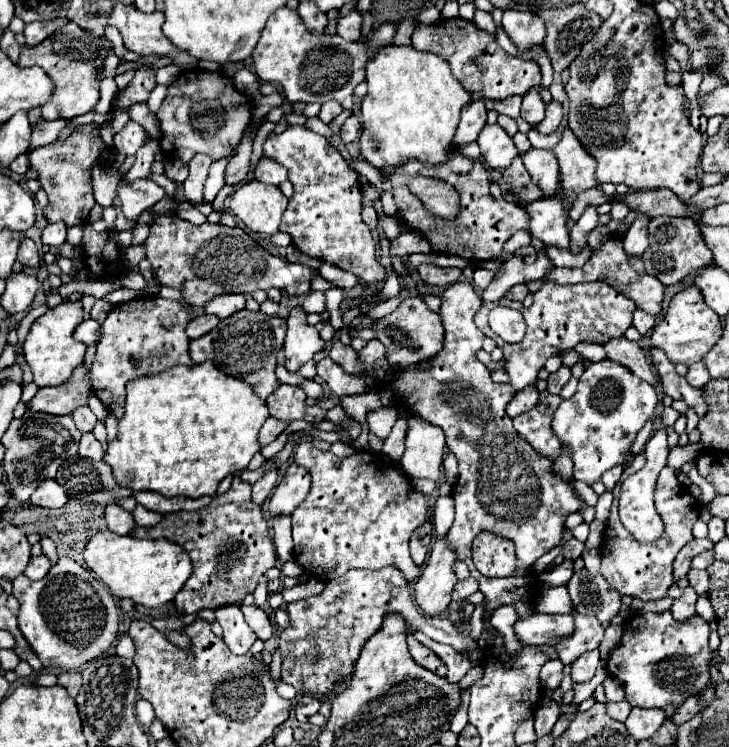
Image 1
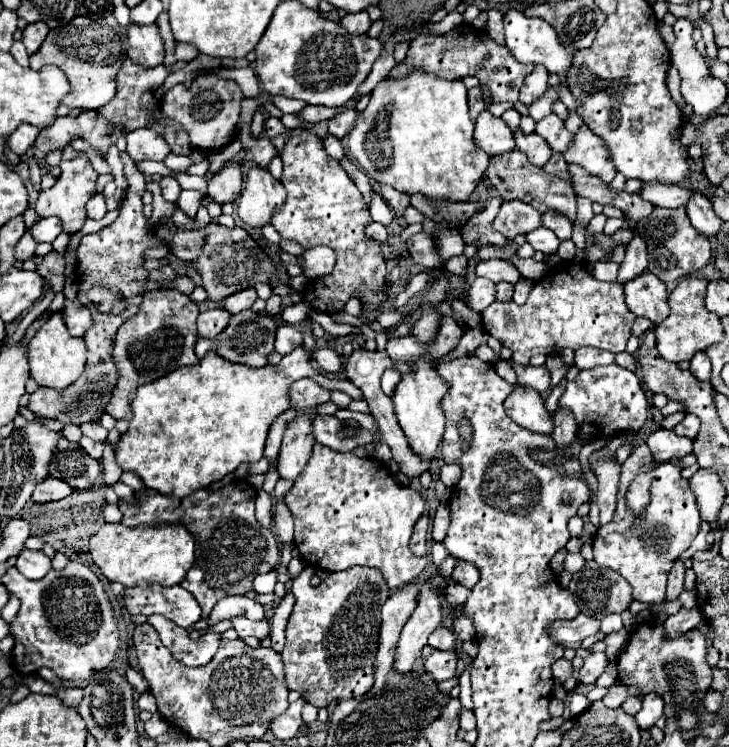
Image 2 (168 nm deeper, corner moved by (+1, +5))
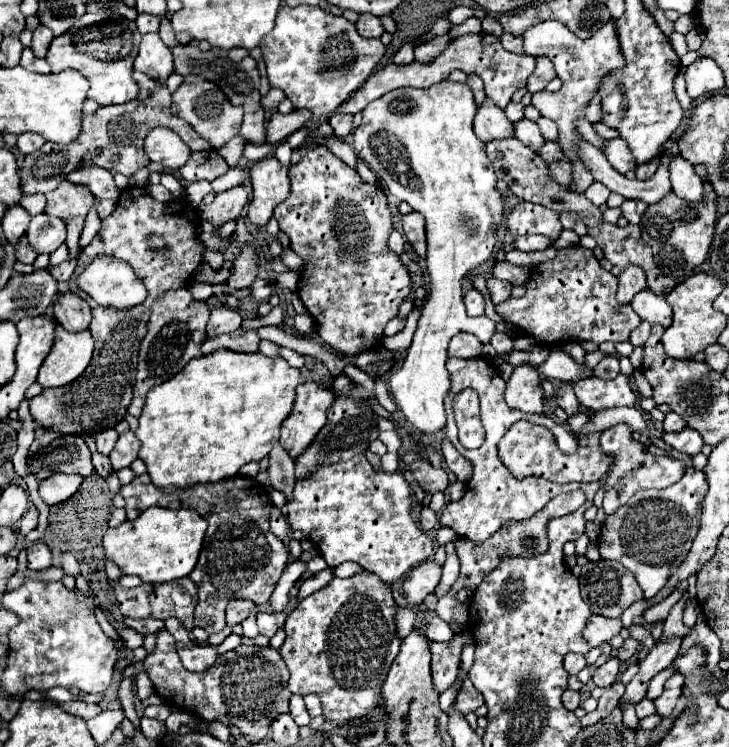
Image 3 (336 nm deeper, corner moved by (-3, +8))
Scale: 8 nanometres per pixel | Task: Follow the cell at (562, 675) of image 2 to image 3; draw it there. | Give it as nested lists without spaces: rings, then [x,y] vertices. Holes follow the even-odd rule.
[[[569,653],[569,655],[565,657],[565,669],[567,669],[569,675],[577,675],[585,665],[587,665],[587,663],[585,663],[585,657],[579,655],[579,653]]]

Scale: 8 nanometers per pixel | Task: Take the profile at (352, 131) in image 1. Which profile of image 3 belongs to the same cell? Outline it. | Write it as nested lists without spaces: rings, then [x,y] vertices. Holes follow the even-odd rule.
[[[333,115],[333,117],[329,117],[329,125],[333,127],[333,131],[339,139],[345,139],[345,137],[351,135],[351,121],[353,121],[353,115]]]

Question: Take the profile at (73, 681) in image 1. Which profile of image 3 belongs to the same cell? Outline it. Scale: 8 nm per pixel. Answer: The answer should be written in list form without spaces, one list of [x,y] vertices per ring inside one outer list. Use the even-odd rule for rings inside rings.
[[[67,701],[67,703],[61,703],[61,707],[67,713],[71,713],[71,715],[83,719],[83,721],[87,721],[87,719],[91,719],[91,717],[95,717],[95,715],[101,713],[101,707],[99,705],[85,703],[85,701]]]

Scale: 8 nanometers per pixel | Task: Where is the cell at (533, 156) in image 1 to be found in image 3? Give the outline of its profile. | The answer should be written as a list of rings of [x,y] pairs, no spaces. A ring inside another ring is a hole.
[[[525,117],[519,123],[515,123],[515,137],[521,143],[525,143],[529,149],[533,149],[533,151],[537,151],[545,143],[545,139],[543,139],[537,123],[533,123],[533,121],[525,119]]]

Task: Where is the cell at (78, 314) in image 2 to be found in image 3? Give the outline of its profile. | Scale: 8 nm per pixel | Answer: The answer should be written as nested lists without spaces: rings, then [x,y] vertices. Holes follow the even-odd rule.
[[[75,293],[59,295],[51,313],[67,331],[83,331],[91,323],[89,303]]]

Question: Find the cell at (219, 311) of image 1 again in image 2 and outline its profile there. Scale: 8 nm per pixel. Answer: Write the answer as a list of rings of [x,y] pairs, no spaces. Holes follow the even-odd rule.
[[[247,288],[247,290],[235,292],[235,294],[231,294],[231,296],[227,296],[227,298],[223,300],[223,310],[227,310],[229,314],[237,314],[237,312],[241,312],[241,310],[251,308],[253,302],[255,302],[255,298],[257,298],[255,288]]]

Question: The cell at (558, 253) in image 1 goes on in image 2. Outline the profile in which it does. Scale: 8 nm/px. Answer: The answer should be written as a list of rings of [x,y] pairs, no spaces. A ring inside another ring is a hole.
[[[539,228],[539,230],[533,230],[531,234],[527,234],[527,242],[535,250],[541,250],[545,256],[557,254],[557,248],[561,244],[561,240],[551,230],[547,230],[547,228]]]

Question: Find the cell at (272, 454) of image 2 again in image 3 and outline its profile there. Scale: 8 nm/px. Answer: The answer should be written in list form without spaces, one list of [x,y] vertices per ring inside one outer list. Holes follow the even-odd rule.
[[[279,443],[273,447],[273,451],[269,453],[269,479],[271,479],[271,487],[281,491],[285,495],[285,499],[289,501],[293,497],[293,487],[295,487],[295,463],[293,459],[287,455],[287,451],[283,451],[283,447],[279,447]]]

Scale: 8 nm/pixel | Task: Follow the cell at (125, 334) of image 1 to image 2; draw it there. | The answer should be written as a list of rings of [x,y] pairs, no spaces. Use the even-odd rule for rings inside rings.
[[[151,290],[143,294],[143,302],[139,312],[125,320],[117,334],[113,336],[113,362],[117,368],[117,384],[111,390],[111,400],[107,404],[107,412],[117,420],[131,418],[131,398],[135,388],[147,382],[157,380],[173,372],[175,368],[197,364],[199,358],[195,356],[193,348],[197,342],[197,328],[195,320],[199,316],[199,308],[189,296],[181,294],[179,290]]]

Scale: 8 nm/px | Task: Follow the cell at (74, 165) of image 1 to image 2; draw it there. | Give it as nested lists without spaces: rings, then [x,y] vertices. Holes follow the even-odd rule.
[[[79,152],[77,158],[73,158],[73,160],[61,160],[59,168],[61,168],[61,174],[57,176],[55,186],[39,192],[39,200],[35,204],[35,210],[41,218],[43,216],[59,216],[59,220],[63,222],[63,232],[79,232],[87,220],[85,204],[95,194],[97,172],[93,170],[85,152]]]

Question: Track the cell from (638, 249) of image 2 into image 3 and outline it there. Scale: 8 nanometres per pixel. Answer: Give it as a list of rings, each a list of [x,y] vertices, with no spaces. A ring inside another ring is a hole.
[[[627,267],[627,271],[623,271],[619,275],[619,289],[617,289],[617,301],[621,305],[629,305],[631,299],[643,291],[647,287],[647,281],[645,281],[645,273],[643,269],[639,267]]]

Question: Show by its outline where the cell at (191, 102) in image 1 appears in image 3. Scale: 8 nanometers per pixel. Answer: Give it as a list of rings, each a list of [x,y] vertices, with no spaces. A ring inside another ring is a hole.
[[[187,75],[181,87],[173,93],[173,115],[185,119],[203,139],[207,139],[215,149],[223,147],[229,139],[233,139],[239,133],[243,109],[229,103],[229,99],[223,95],[223,91],[205,79],[199,79],[199,75]]]

